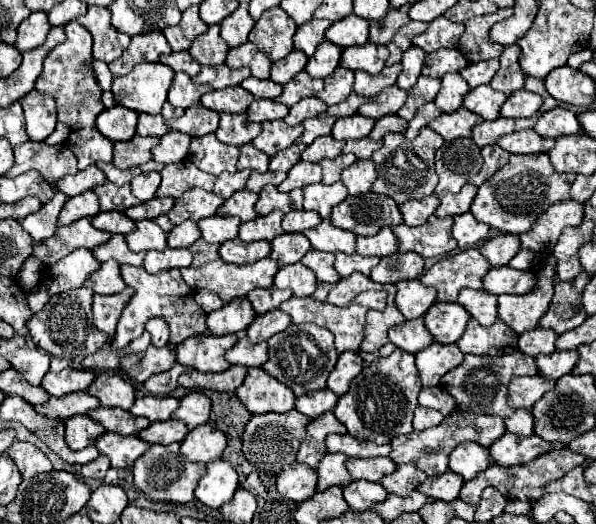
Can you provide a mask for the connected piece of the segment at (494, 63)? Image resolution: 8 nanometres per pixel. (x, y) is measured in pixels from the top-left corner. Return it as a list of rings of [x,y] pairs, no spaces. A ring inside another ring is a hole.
[[[496,58],[478,62],[478,64],[470,64],[460,72],[460,76],[468,82],[470,88],[476,88],[480,84],[490,84],[492,76],[498,72],[498,66],[500,66],[500,62]]]

